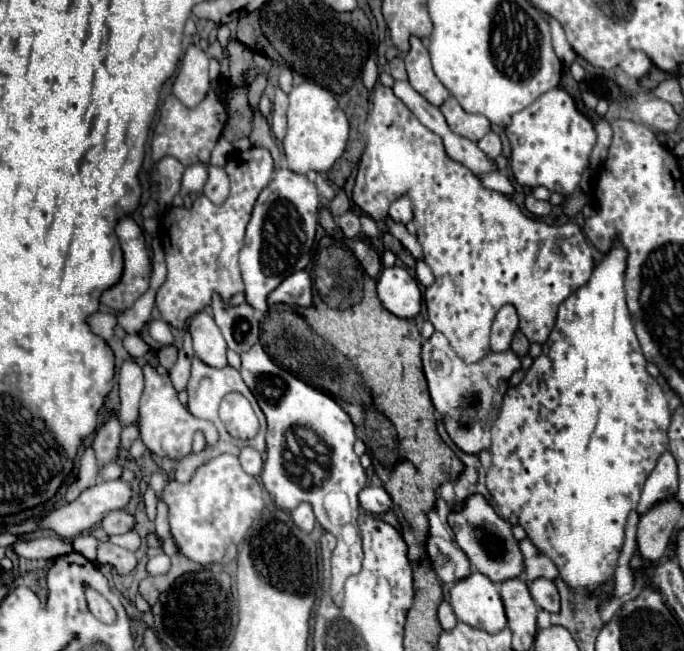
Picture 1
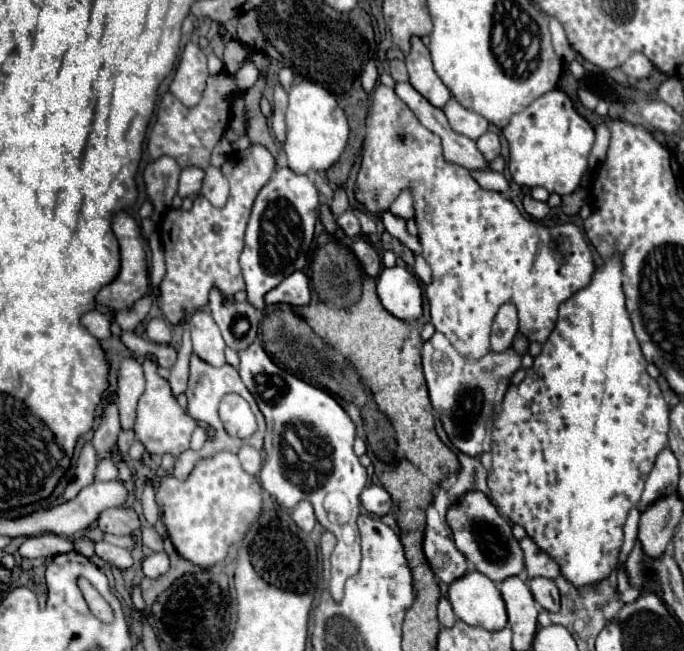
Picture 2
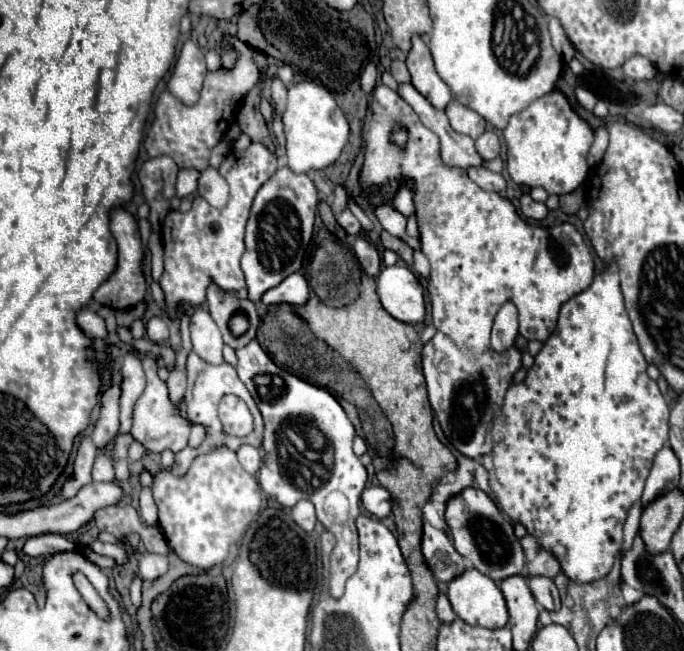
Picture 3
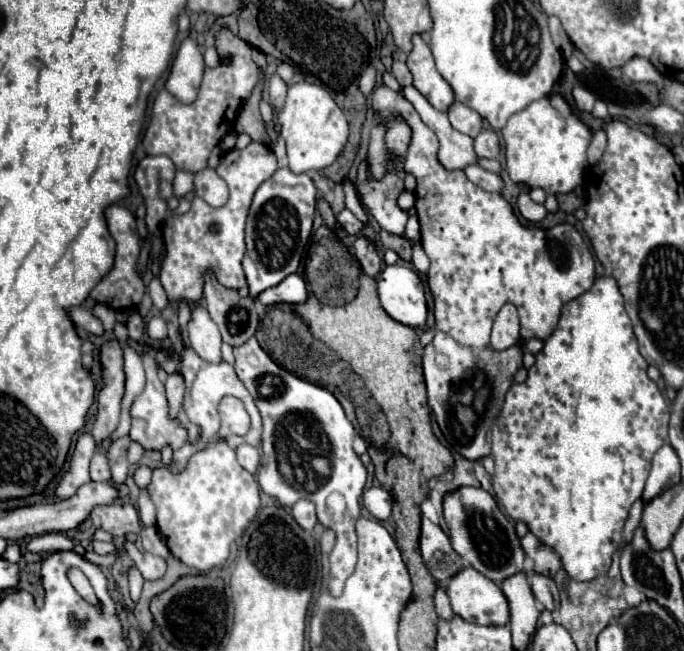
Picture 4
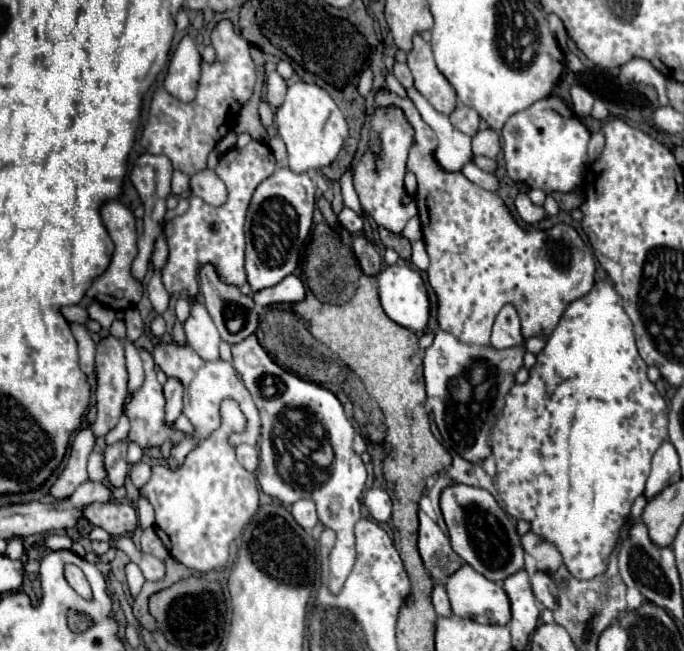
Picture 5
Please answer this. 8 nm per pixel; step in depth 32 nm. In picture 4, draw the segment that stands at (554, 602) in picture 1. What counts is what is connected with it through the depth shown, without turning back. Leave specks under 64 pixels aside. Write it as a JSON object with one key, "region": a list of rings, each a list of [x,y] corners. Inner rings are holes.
{"region":[[[534,574],[528,578],[530,588],[536,596],[536,600],[546,608],[546,610],[554,610],[556,608],[556,594],[554,594],[554,586],[552,586],[552,578],[542,576],[542,574]]]}

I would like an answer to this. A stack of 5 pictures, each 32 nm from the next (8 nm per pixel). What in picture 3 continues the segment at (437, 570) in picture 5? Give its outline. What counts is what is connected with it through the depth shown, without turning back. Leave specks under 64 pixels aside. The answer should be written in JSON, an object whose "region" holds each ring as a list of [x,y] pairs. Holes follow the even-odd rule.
{"region":[[[424,522],[422,552],[430,572],[440,582],[450,582],[456,576],[460,576],[460,572],[466,570],[466,562],[456,552],[452,540],[442,530],[432,528],[428,522]]]}

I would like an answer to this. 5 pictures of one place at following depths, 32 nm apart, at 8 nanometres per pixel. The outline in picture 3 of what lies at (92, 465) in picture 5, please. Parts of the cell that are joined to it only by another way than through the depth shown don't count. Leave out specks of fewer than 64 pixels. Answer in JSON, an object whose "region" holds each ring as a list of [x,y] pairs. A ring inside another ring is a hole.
{"region":[[[98,454],[92,470],[94,480],[114,480],[114,468],[112,468],[112,458],[106,454]]]}

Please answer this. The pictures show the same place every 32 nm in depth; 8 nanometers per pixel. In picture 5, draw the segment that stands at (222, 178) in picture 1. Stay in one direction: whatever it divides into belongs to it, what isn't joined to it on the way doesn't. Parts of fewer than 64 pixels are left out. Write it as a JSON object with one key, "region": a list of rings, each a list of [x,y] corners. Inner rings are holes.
{"region":[[[208,168],[194,174],[190,186],[194,196],[202,198],[206,204],[212,204],[212,206],[220,206],[228,198],[228,190],[224,188],[224,182],[216,176],[214,170],[208,170]]]}

